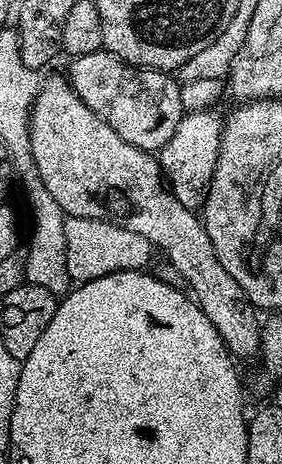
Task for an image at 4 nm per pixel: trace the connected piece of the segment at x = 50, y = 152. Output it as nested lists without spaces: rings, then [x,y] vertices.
[[[61,74],[52,76],[47,83],[45,80],[38,88],[34,107],[30,111],[30,152],[42,183],[48,187],[48,192],[52,193],[67,216],[111,220],[121,227],[132,229],[132,233],[140,233],[140,237],[147,239],[159,252],[166,251],[165,258],[176,269],[180,269],[189,290],[196,296],[199,309],[206,314],[208,321],[212,321],[212,325],[216,325],[216,333],[220,333],[235,360],[250,359],[253,355],[255,358],[259,354],[262,346],[259,312],[240,285],[220,265],[203,220],[191,208],[180,205],[180,201],[170,194],[159,160],[151,152],[124,141],[119,133],[84,103],[75,93],[69,79]]]

